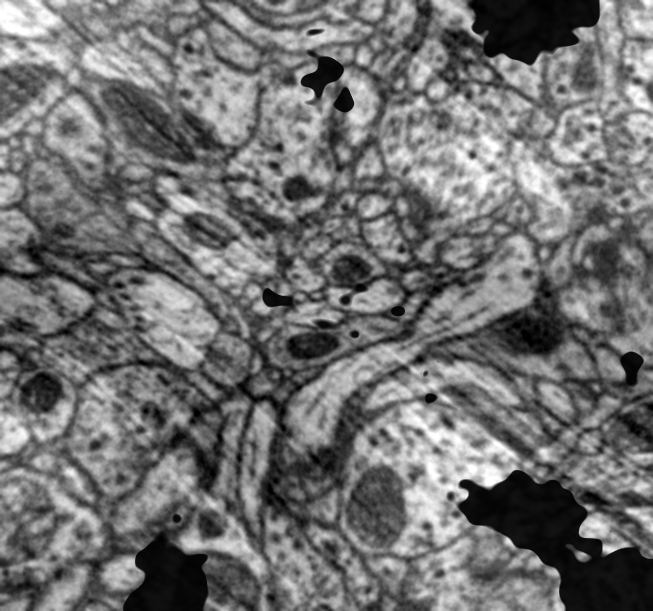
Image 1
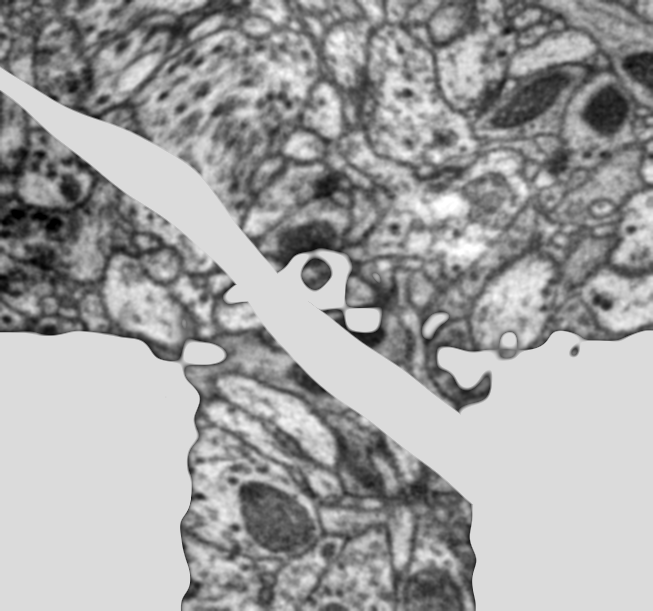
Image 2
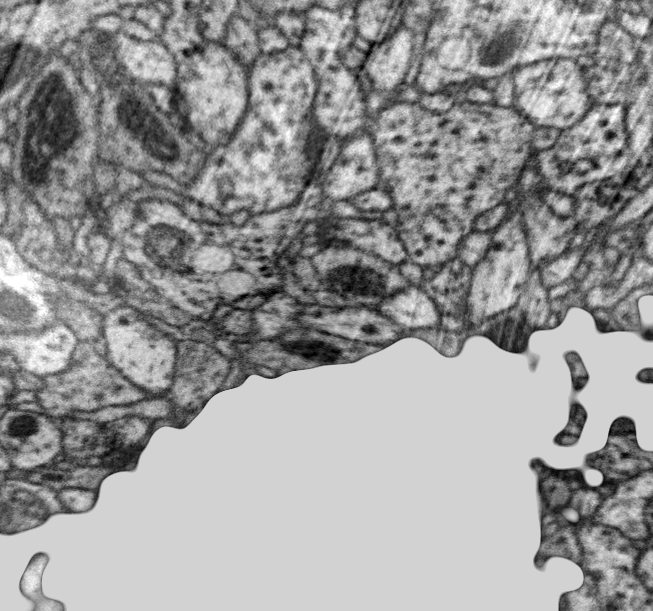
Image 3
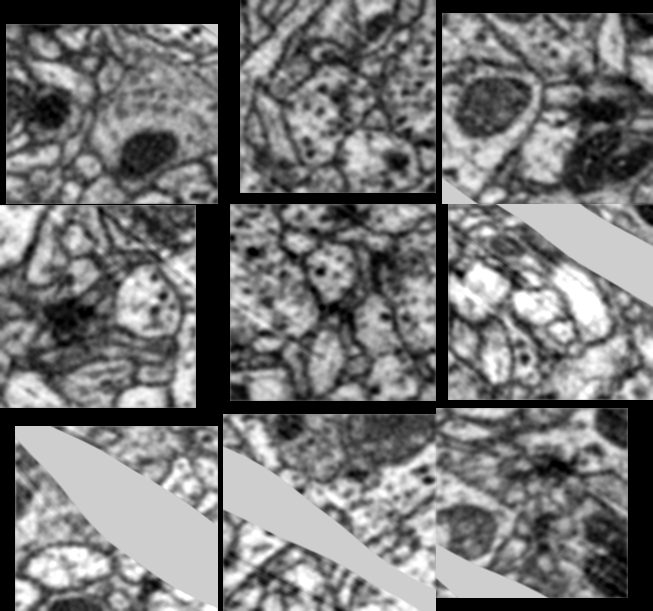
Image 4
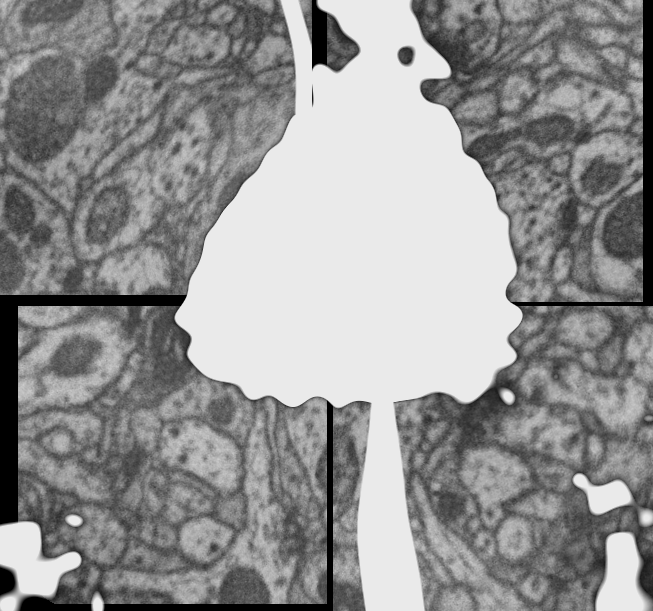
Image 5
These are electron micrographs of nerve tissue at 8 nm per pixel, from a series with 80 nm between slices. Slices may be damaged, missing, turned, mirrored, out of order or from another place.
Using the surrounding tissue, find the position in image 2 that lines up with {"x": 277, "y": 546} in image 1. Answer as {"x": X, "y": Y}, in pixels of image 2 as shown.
{"x": 380, "y": 550}

